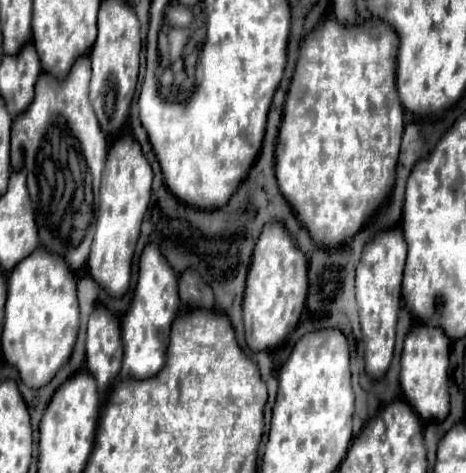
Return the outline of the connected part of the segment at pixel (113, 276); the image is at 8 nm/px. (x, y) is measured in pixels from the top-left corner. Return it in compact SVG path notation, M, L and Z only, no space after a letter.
M121 134L109 148L101 180L101 202L95 224L95 238L87 262L93 280L109 294L121 296L131 282L131 262L139 238L141 220L149 208L153 172L133 134Z

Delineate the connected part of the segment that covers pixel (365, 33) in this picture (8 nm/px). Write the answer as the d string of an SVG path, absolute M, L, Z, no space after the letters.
M327 18L299 44L299 58L289 84L275 150L277 182L311 238L321 246L341 246L351 240L393 190L405 127L404 109L395 92L397 50L399 36L395 28L383 22L375 24L373 20L347 26Z

